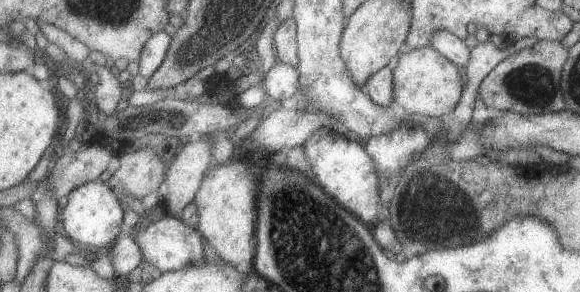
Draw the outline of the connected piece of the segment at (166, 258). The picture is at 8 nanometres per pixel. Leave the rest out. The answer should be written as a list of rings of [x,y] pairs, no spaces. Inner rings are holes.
[[[167,215],[149,225],[148,228],[131,232],[143,250],[145,260],[159,267],[164,272],[179,271],[207,262],[205,258],[205,241],[198,228],[192,228],[180,216]]]

